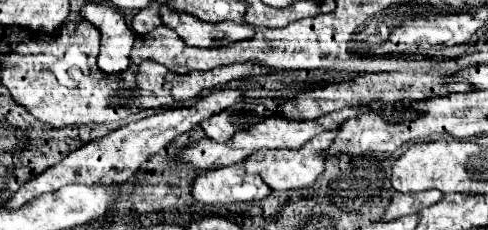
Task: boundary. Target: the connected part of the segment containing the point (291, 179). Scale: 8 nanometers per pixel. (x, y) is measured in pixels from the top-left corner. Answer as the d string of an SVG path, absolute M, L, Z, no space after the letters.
M325 131L325 133L319 133L313 139L309 139L299 149L267 149L267 151L255 151L255 155L251 155L251 159L245 159L245 169L249 173L261 175L261 179L271 189L275 189L275 191L289 191L289 189L307 187L313 181L317 181L319 175L323 173L323 169L325 169L323 167L325 165L325 157L321 155L321 151L327 149L333 139L335 139L335 131Z

